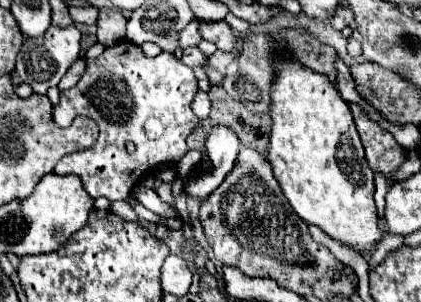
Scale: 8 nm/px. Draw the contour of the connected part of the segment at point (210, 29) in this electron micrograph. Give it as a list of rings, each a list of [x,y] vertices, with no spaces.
[[[201,21],[201,37],[215,43],[219,51],[233,51],[235,47],[235,37],[231,27],[225,21],[217,21],[217,23],[205,23]]]

